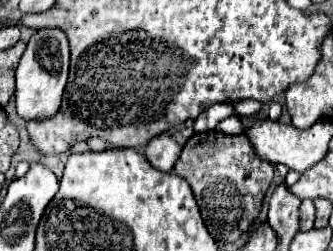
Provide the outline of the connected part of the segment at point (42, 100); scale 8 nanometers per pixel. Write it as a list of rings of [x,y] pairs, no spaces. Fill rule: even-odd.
[[[40,29],[32,35],[28,41],[28,47],[20,59],[20,65],[16,67],[16,111],[26,121],[44,121],[46,117],[54,117],[62,105],[64,87],[68,83],[68,65],[70,65],[70,51],[68,51],[68,39],[60,29]]]

